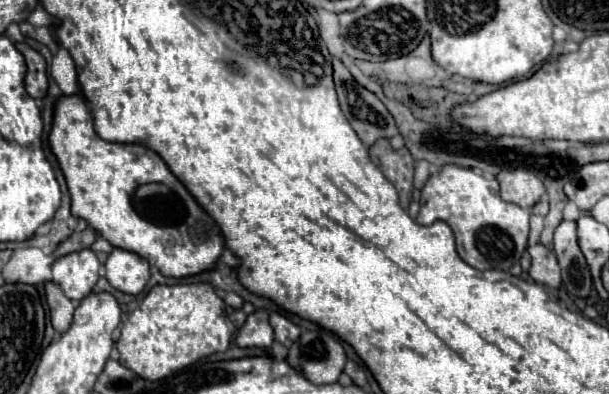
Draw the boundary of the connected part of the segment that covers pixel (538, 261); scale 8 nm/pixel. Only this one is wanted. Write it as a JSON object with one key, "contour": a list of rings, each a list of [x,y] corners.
{"contour":[[[541,243],[537,245],[529,245],[527,247],[529,255],[531,255],[531,267],[529,267],[529,275],[547,287],[559,287],[561,285],[561,275],[559,275],[559,265],[555,259],[555,253],[547,247],[543,247]]]}

